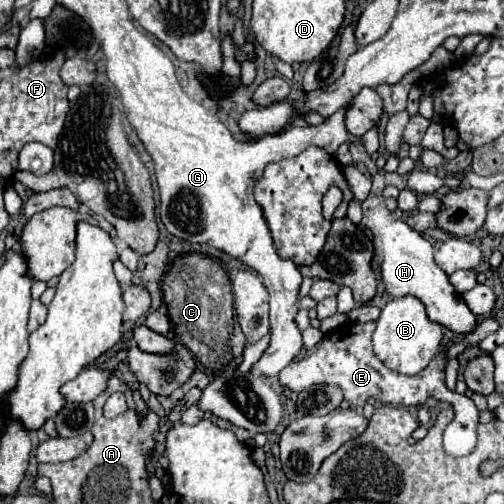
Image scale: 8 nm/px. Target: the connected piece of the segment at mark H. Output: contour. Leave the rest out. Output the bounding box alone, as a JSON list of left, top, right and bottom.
[360,192,476,334]

